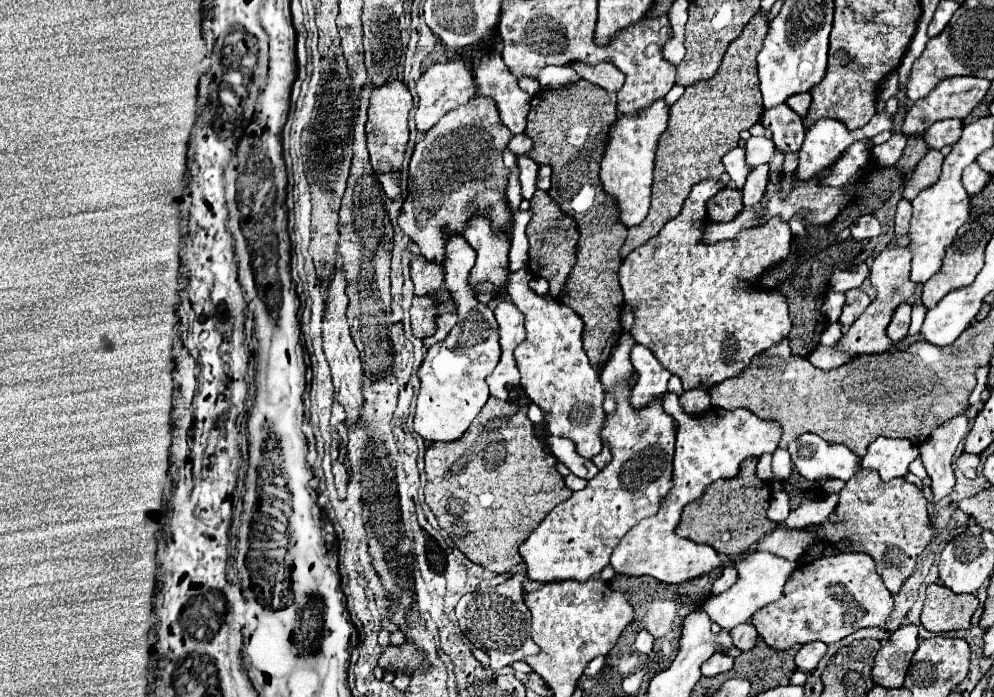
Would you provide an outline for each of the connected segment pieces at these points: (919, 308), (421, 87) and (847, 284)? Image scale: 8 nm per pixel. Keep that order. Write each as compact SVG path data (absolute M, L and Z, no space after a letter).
M913 305L913 311L911 311L911 327L909 327L909 335L919 333L921 325L923 325L923 319L925 319L925 313L927 313L927 309L925 309L923 305Z
M447 61L447 63L435 63L431 69L427 69L419 83L417 83L417 95L419 95L419 107L415 113L415 123L419 133L427 133L443 115L453 111L459 105L465 105L475 95L475 79L471 73L471 61Z
M862 263L855 271L835 269L829 281L829 291L845 292L849 289L858 288L869 275L869 269Z

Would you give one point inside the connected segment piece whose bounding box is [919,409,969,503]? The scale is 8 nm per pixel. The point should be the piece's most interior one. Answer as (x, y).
(937, 452)

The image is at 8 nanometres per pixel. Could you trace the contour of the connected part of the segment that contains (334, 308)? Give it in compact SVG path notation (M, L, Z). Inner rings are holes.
M337 261L337 267L333 271L333 279L327 289L327 301L325 301L325 317L323 317L323 351L327 355L331 375L333 375L333 385L335 385L335 397L337 401L345 407L347 413L347 423L353 429L355 423L359 421L359 411L363 407L363 395L361 395L361 361L359 361L359 351L349 335L349 325L347 325L347 295L345 295L345 275L341 269L341 263Z

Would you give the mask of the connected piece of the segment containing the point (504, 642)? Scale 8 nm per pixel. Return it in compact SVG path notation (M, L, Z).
M515 573L497 587L463 595L455 607L463 635L477 649L483 649L491 657L493 669L501 669L515 661L525 660L533 655L533 651L539 651L539 647L531 639L531 613L523 601L523 579L525 573Z

